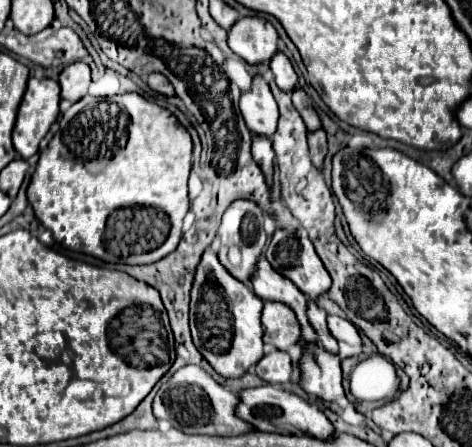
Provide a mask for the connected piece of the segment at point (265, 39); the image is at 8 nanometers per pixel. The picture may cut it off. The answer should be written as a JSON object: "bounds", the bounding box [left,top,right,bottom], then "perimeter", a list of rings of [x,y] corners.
{"bounds":[228,17,278,65],"perimeter":[[[244,17],[228,33],[228,47],[250,65],[270,61],[278,51],[278,33],[264,17]]]}

